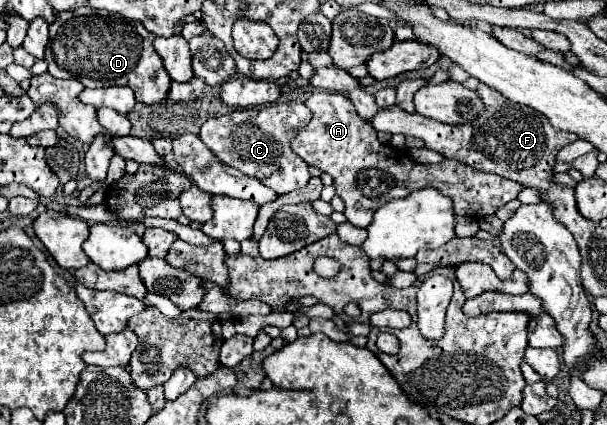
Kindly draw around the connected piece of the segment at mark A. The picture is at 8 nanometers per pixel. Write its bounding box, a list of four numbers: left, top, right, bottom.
[291,92,521,228]

